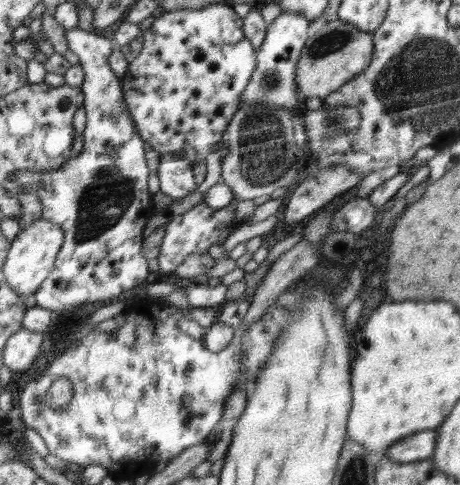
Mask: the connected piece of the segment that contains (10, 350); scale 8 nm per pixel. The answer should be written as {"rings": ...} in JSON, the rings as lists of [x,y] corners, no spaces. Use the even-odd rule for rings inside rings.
{"rings":[[[22,328],[9,338],[5,345],[5,365],[12,371],[26,370],[36,356],[40,354],[42,346],[42,333]]]}

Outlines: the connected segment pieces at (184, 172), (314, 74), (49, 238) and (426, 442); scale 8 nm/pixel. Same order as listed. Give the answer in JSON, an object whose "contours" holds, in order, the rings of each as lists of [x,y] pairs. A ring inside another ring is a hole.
{"contours":[[[[160,154],[160,164],[157,175],[160,190],[174,200],[184,198],[197,189],[193,175],[193,165],[189,160],[174,156],[175,154]]],[[[336,18],[314,36],[310,36],[301,50],[301,58],[297,62],[298,95],[302,99],[320,98],[322,100],[337,92],[347,82],[352,81],[358,73],[364,72],[373,60],[376,48],[374,33],[366,33]]],[[[44,219],[33,222],[26,230],[19,232],[16,239],[11,242],[4,263],[4,277],[7,285],[10,285],[18,294],[29,296],[41,288],[50,271],[54,268],[57,254],[63,245],[64,232],[56,224]]],[[[436,430],[422,431],[396,442],[382,457],[403,464],[430,459],[437,449],[437,440]]]]}

